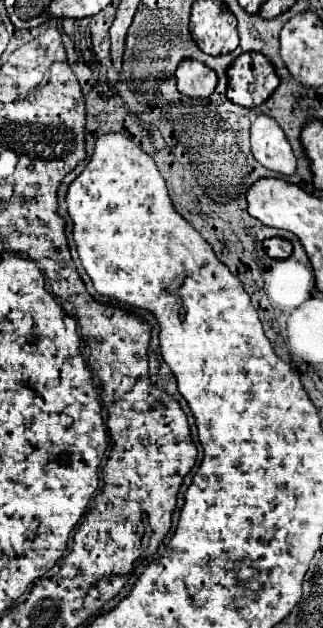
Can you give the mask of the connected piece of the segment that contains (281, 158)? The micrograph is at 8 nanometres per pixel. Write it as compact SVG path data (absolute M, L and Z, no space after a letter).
M261 114L251 124L251 150L255 160L267 170L287 176L297 170L297 158L285 132L269 116Z

